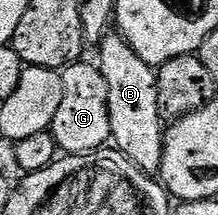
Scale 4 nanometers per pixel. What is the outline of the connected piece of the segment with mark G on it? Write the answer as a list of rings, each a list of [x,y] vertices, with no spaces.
[[[86,63],[72,64],[62,72],[64,98],[60,98],[60,110],[56,110],[56,118],[49,126],[59,149],[72,156],[99,151],[105,145],[102,143],[111,139],[108,82],[104,82],[104,74],[99,70],[97,63]]]

